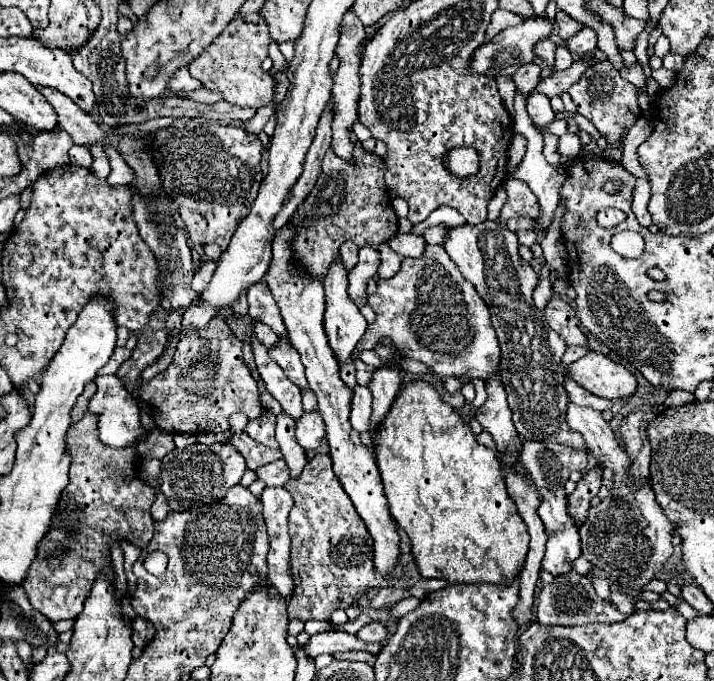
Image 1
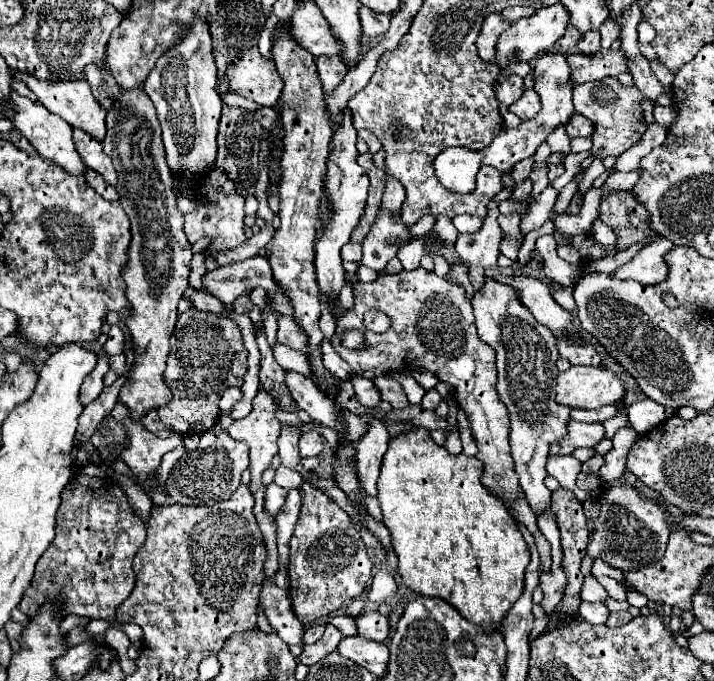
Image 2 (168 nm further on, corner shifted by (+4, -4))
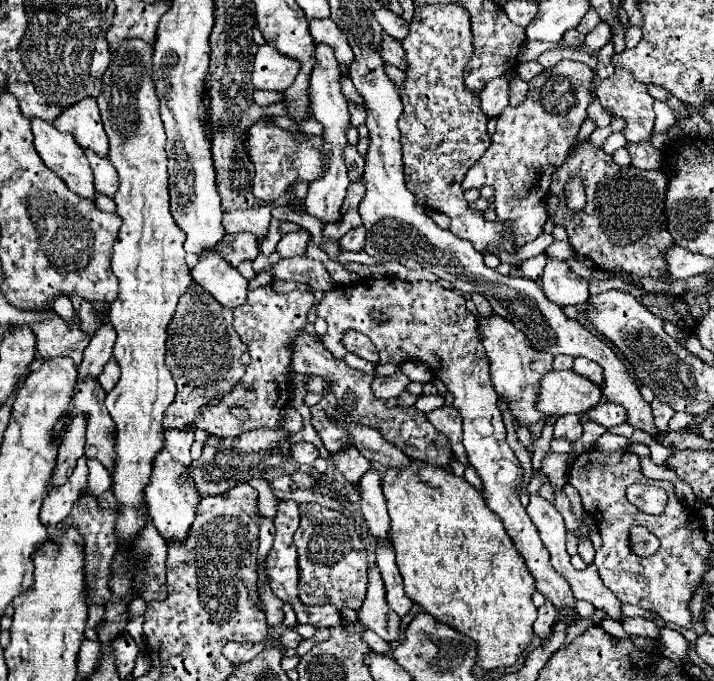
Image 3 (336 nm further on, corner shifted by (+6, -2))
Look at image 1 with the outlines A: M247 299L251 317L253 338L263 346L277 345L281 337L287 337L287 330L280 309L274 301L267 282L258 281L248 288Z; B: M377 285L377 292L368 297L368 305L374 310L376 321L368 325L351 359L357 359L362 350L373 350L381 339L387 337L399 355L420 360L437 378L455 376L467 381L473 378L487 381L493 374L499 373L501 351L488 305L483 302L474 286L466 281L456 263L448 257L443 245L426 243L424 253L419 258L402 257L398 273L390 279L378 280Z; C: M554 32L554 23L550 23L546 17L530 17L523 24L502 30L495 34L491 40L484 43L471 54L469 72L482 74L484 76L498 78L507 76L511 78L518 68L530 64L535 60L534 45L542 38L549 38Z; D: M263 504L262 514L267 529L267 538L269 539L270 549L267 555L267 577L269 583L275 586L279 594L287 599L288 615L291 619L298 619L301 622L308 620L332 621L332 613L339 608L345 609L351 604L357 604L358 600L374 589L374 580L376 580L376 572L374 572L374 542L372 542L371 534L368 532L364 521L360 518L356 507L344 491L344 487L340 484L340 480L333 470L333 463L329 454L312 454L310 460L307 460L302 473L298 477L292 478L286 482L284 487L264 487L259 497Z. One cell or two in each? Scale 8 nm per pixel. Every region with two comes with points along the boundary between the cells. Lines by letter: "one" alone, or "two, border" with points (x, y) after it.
A: two, border (251, 318), (262, 321), (280, 337)
B: one
C: one
D: two, border (282, 487), (292, 498), (286, 524), (290, 539), (289, 573), (293, 581), (289, 599)

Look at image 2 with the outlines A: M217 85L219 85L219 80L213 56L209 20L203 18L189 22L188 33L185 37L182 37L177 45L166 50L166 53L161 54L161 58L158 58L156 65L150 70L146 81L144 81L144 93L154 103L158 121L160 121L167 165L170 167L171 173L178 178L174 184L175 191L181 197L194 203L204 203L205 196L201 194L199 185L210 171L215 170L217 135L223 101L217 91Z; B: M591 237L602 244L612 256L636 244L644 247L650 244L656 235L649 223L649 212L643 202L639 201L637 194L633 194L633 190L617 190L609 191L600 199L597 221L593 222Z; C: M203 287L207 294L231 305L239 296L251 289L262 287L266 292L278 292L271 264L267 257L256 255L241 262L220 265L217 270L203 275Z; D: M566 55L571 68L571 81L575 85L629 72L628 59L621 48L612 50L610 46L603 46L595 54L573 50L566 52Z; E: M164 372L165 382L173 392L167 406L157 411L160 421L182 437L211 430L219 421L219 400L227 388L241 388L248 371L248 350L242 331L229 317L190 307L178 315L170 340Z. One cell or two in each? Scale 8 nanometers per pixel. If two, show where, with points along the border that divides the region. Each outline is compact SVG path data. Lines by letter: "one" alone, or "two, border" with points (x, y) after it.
A: one
B: two, border (597, 220), (599, 219), (605, 223), (613, 232), (615, 237), (614, 246), (617, 251)
C: one
D: one
E: one

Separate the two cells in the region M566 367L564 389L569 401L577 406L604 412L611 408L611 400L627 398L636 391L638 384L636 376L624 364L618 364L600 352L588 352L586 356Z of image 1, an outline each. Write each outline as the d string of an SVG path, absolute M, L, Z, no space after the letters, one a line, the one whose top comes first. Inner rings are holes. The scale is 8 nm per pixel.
M588 352L566 367L567 374L577 385L601 398L610 401L627 398L636 391L636 376L624 364L618 364L600 352Z
M565 373L564 389L566 389L567 398L577 406L584 406L590 409L604 412L612 406L612 401L601 398L583 389L583 386L577 385L577 382Z

